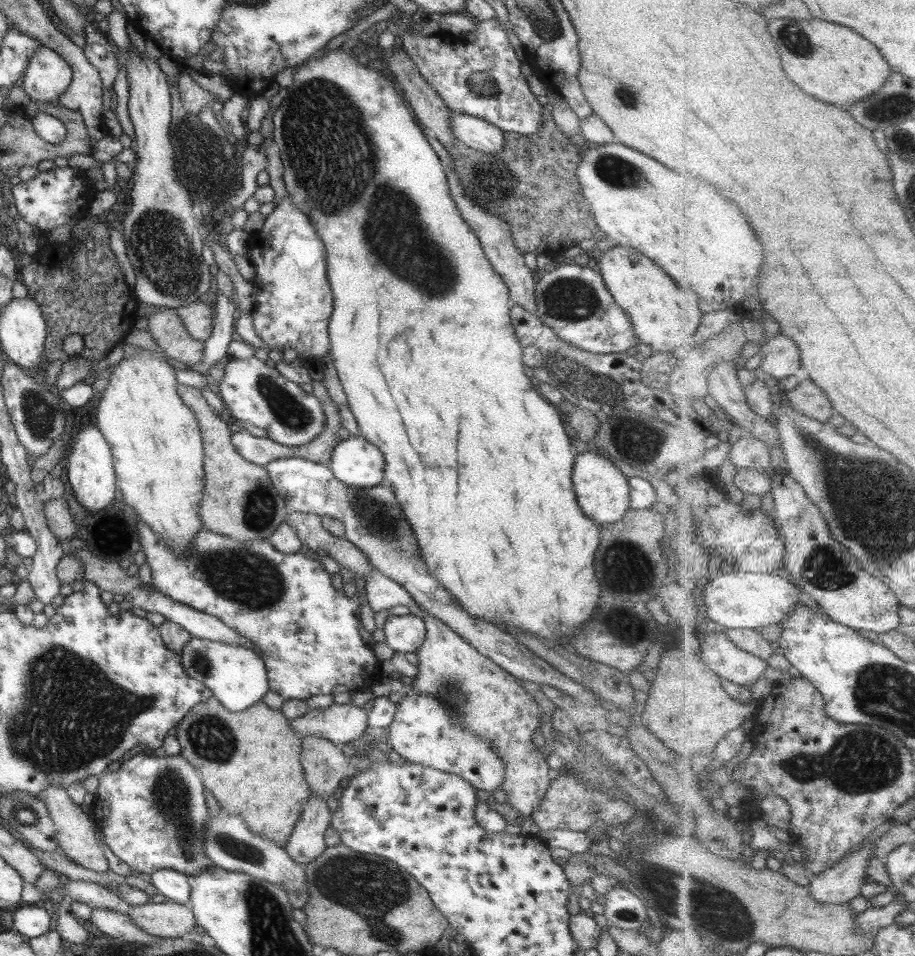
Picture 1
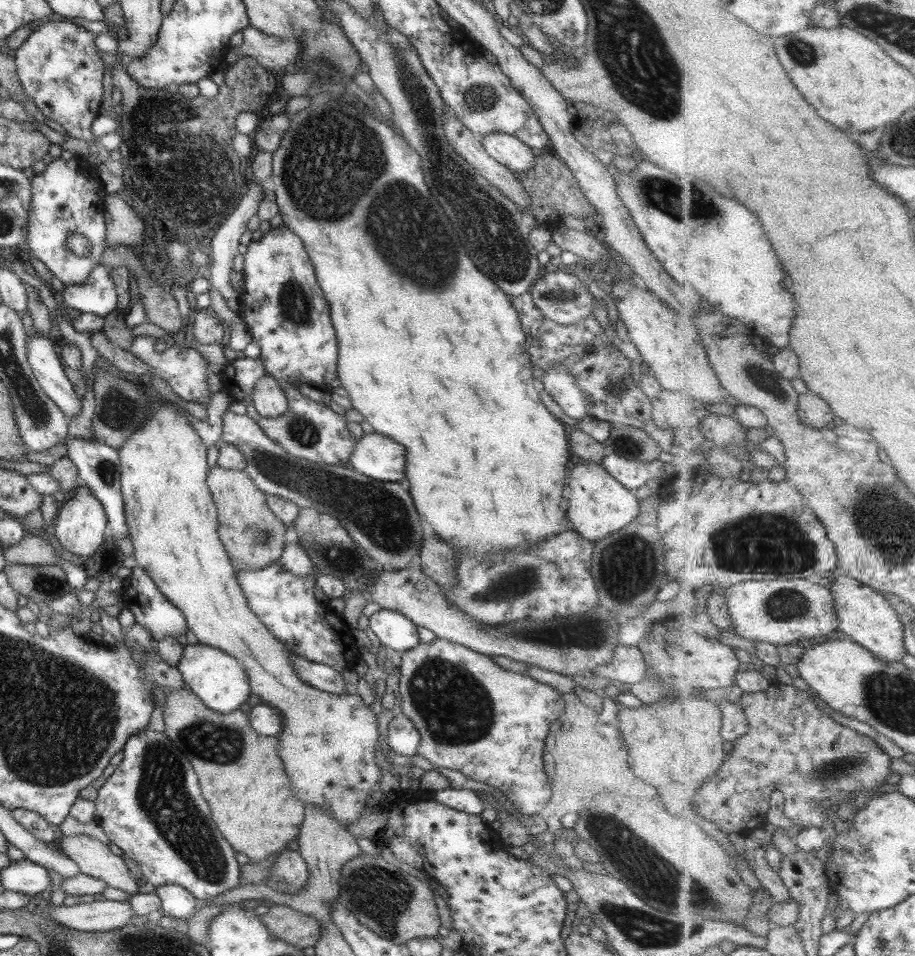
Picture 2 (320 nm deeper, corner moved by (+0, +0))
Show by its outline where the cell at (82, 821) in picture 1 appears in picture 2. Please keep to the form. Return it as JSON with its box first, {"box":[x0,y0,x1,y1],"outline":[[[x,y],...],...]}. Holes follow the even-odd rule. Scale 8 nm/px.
{"box":[59,834,140,896],"outline":[[[84,834],[62,836],[59,850],[78,866],[81,874],[102,880],[107,887],[130,896],[138,893],[140,881],[125,866],[124,859],[111,854],[108,845],[101,841]]]}

